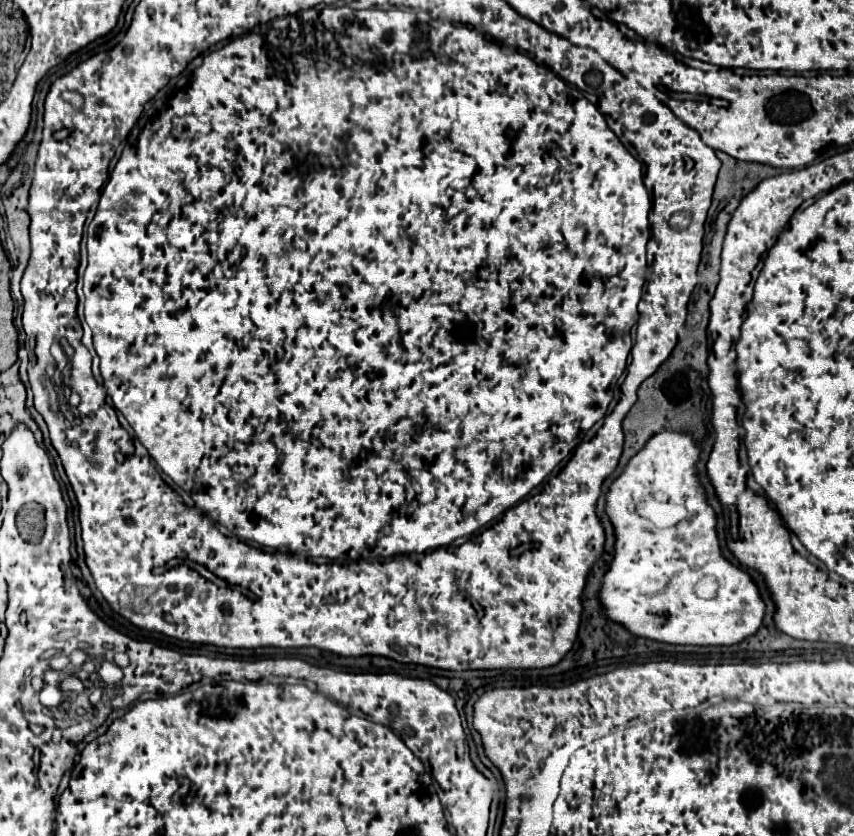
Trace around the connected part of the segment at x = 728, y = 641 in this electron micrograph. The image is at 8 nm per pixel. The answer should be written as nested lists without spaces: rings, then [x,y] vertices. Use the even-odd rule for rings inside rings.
[[[663,431],[653,435],[647,445],[629,461],[625,471],[611,483],[607,495],[607,513],[615,527],[617,543],[613,563],[603,577],[599,599],[605,607],[605,615],[625,625],[633,635],[681,645],[733,645],[759,629],[765,603],[749,573],[721,557],[715,533],[715,511],[709,507],[695,473],[697,459],[699,447],[689,435]],[[645,495],[651,495],[660,502],[683,505],[687,509],[687,517],[669,529],[655,527],[649,519],[637,513],[637,505]],[[699,579],[707,581],[707,589],[718,589],[717,595],[711,599],[697,597],[695,585]]]

